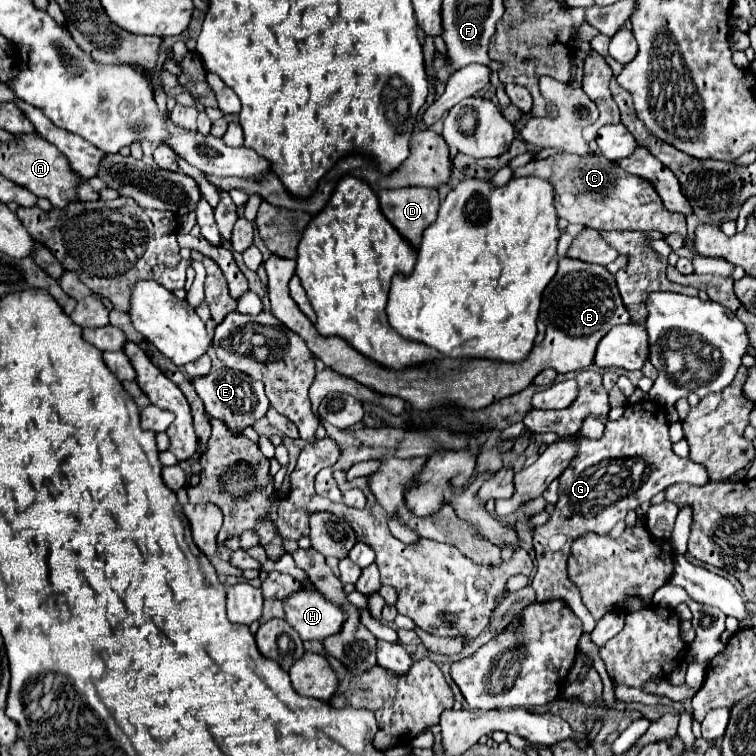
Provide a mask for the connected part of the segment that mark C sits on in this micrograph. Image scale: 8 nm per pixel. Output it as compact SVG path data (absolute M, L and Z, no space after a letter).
M556 154L542 160L534 160L534 176L550 180L556 190L558 216L568 222L590 226L596 230L640 230L686 236L686 218L676 212L668 212L654 190L654 186L640 176L622 172L616 162L604 156L574 156Z

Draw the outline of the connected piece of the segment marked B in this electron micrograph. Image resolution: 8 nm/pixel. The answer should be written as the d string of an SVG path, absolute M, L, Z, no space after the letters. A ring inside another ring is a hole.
M270 256L264 262L268 272L268 290L272 302L272 314L292 332L306 340L310 352L318 356L328 368L354 378L356 382L372 388L384 396L396 396L408 402L416 410L432 410L442 406L456 406L456 408L472 408L480 410L488 404L512 396L526 386L532 384L532 378L542 372L544 368L554 368L556 372L578 372L594 364L596 346L610 332L612 326L630 324L632 318L618 294L614 276L596 264L576 262L572 258L562 258L556 276L546 286L542 296L540 318L546 324L544 340L532 348L532 352L518 364L510 362L496 362L486 358L442 358L434 362L426 362L420 366L404 368L404 370L386 370L366 356L358 354L346 340L342 338L324 338L318 334L314 324L302 314L302 310L294 304L288 292L288 282L296 272L296 260L282 260L278 256Z

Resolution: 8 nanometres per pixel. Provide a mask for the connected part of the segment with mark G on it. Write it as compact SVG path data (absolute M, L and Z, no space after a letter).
M648 400L628 404L620 420L606 424L602 440L582 440L578 456L560 476L560 498L554 506L552 518L548 524L534 530L536 574L532 588L536 590L538 602L564 600L582 620L584 634L590 634L596 620L582 604L580 590L566 574L566 560L570 556L572 542L588 532L608 534L618 520L626 518L628 510L636 510L642 502L676 482L702 486L708 482L708 474L706 468L698 466L690 458L678 458L672 452L666 410L656 402Z

